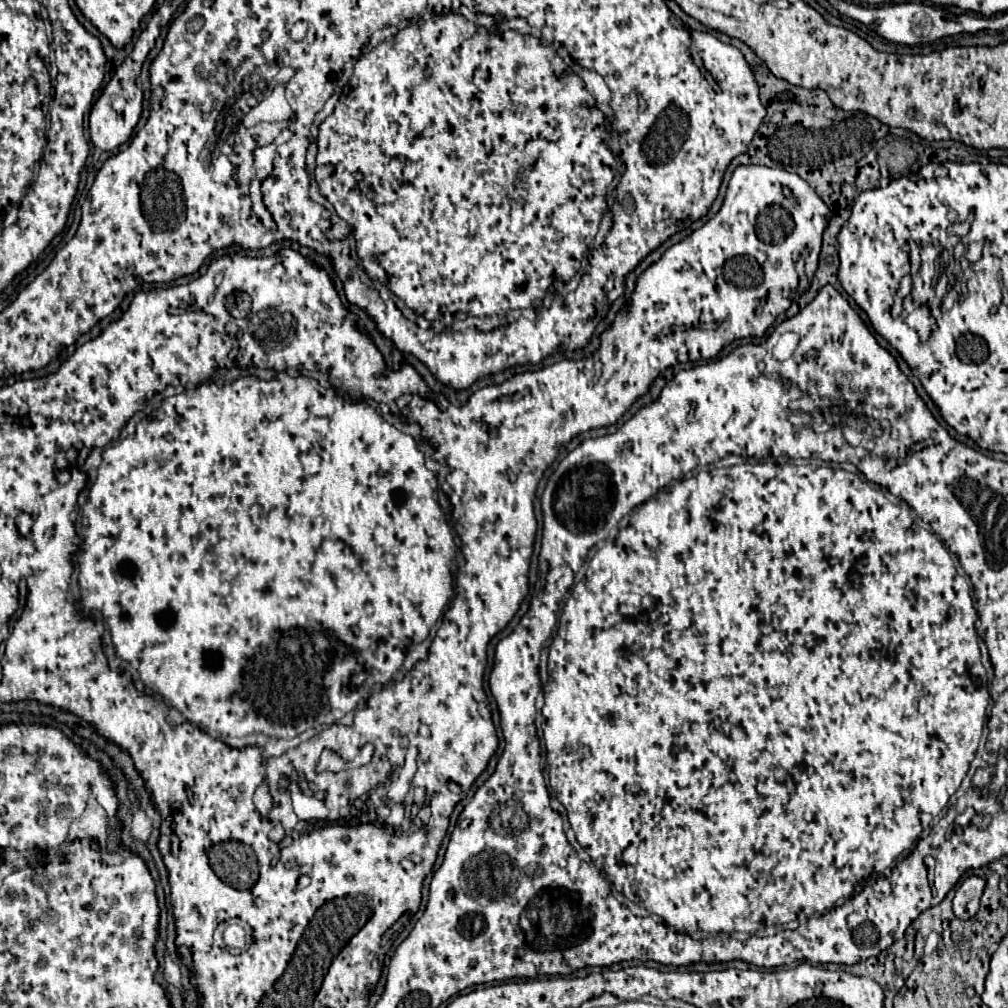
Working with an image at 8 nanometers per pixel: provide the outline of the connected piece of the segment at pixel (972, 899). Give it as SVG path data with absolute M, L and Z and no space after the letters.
M972 875L956 889L956 895L954 895L954 901L952 901L956 917L972 919L976 915L976 911L980 907L980 895L984 893L984 887L986 887L984 879Z

